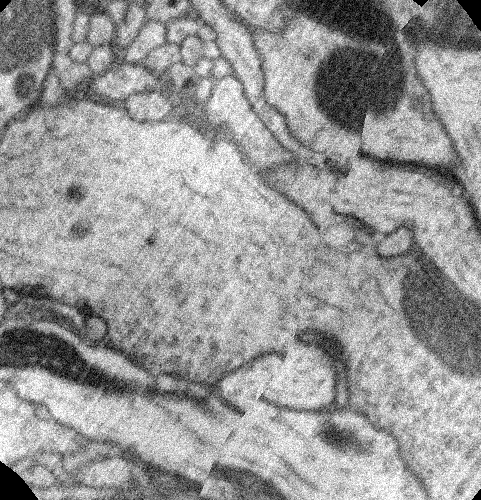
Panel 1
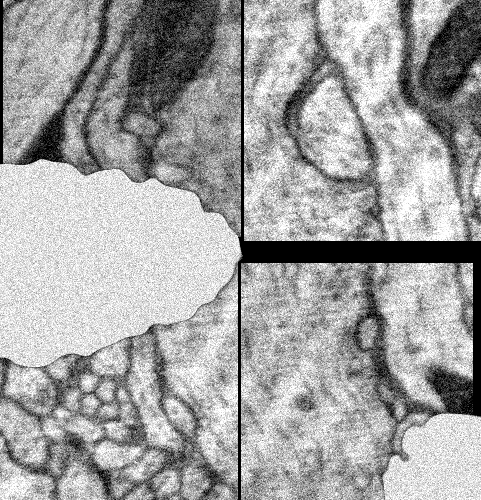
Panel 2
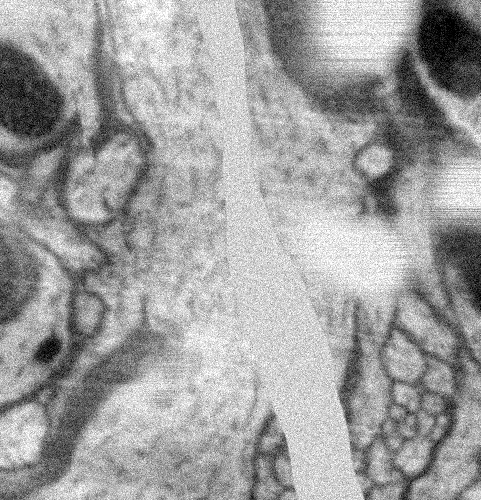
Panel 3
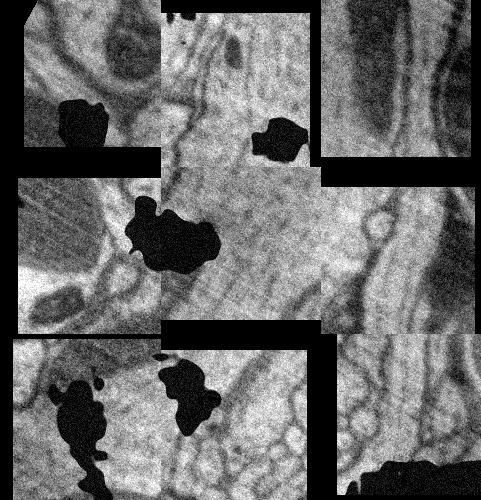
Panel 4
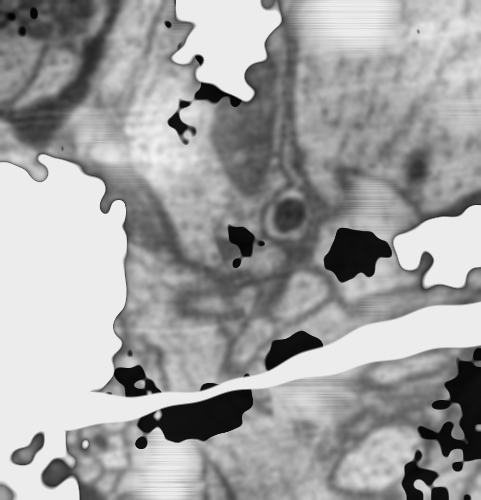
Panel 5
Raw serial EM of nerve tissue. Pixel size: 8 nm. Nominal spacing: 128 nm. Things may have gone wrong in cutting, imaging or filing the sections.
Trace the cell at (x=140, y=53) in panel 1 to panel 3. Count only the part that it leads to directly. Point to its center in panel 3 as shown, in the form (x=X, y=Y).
(x=410, y=459)

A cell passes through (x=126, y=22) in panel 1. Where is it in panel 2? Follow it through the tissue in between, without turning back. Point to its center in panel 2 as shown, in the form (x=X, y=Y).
(x=153, y=462)

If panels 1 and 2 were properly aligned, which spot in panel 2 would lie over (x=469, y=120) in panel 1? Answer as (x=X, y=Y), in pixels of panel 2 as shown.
(x=9, y=143)

